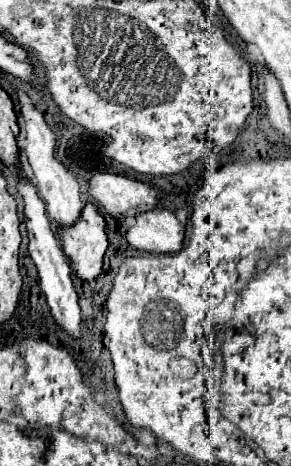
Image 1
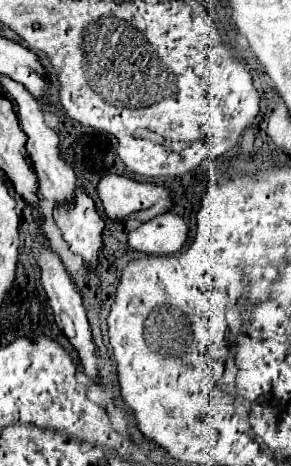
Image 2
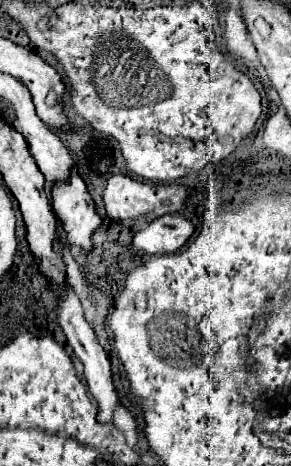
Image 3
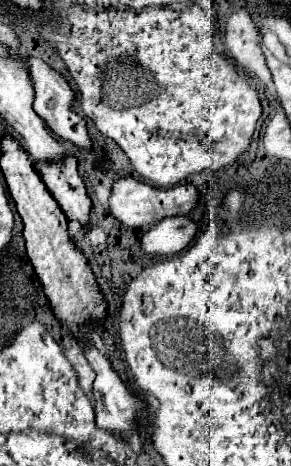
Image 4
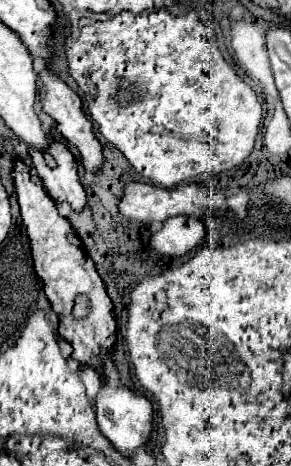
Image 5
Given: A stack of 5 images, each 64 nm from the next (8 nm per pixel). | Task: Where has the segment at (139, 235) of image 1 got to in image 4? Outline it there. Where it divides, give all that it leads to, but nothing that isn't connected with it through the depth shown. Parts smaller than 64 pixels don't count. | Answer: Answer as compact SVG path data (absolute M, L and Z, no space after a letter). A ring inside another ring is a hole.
M170 216L142 234L142 250L154 256L180 254L196 238L198 226L190 216Z

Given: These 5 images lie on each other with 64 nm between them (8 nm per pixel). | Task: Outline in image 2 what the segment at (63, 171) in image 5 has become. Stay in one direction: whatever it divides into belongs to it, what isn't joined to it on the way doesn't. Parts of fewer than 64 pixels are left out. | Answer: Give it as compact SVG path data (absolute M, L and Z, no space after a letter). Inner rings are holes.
M76 188L76 200L72 204L54 206L54 220L70 244L74 254L80 254L84 262L94 268L98 264L98 250L102 246L104 220L94 208L94 200L84 194L82 188Z

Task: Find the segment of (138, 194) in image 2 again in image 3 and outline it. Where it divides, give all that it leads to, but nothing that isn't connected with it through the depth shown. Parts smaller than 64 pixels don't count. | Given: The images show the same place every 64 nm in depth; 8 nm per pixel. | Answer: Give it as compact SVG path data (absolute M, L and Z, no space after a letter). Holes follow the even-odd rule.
M112 176L106 184L106 192L104 192L104 204L106 204L106 212L112 220L124 224L124 226L134 226L136 220L138 222L152 222L164 214L176 214L186 206L188 200L188 188L180 186L180 184L146 184L146 182L138 182L132 180L130 176Z

